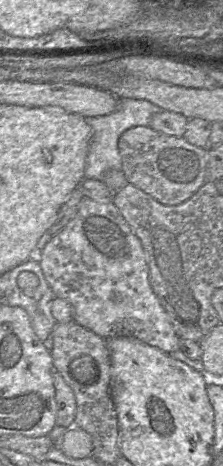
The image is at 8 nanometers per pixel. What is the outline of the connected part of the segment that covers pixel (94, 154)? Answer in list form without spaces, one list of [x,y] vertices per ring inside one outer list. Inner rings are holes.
[[[119,99],[115,110],[105,116],[88,117],[85,121],[93,128],[84,178],[102,180],[108,170],[121,170],[121,156],[118,150],[118,140],[123,132],[136,126],[149,126],[154,114],[162,111],[160,107],[147,100]]]

